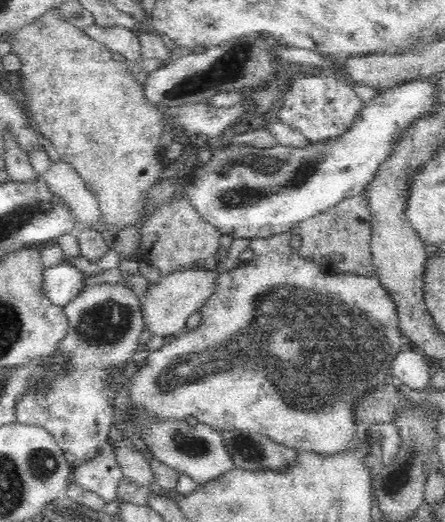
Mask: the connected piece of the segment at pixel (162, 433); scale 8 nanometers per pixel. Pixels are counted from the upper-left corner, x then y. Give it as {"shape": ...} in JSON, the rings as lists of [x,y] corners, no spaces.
{"shape":[[[152,419],[143,438],[156,459],[170,465],[180,475],[190,477],[199,485],[213,481],[237,467],[230,456],[222,433],[200,422],[191,427],[186,421],[160,421],[158,423]]]}

